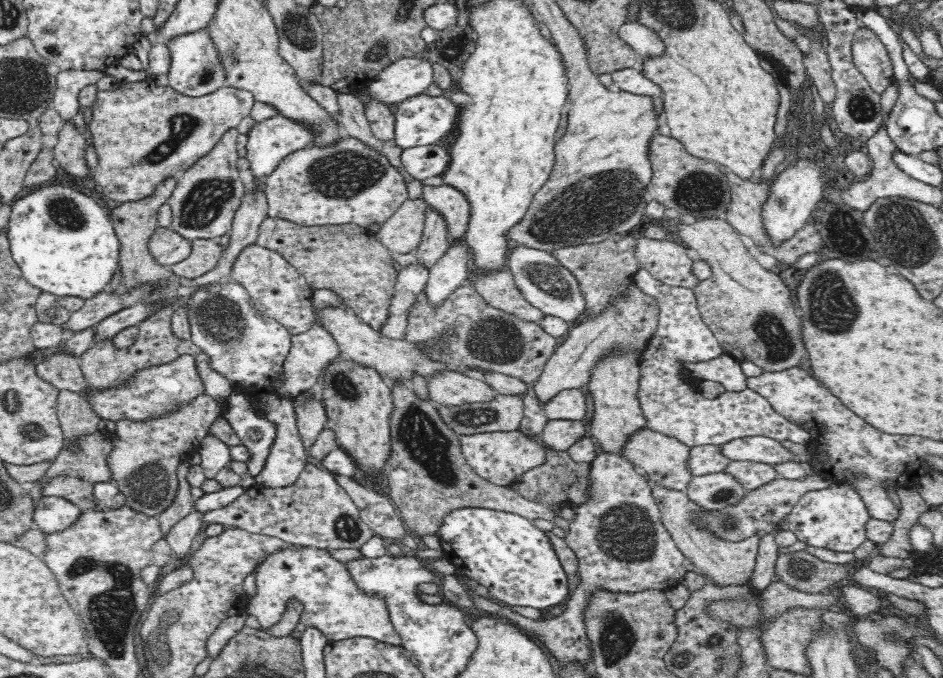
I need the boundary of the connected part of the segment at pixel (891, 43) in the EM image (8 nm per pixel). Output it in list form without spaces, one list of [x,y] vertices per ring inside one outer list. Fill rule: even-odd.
[[[876,9],[862,12],[856,12],[857,19],[860,23],[876,33],[876,36],[882,41],[882,44],[888,51],[891,63],[893,65],[893,78],[895,81],[906,80],[911,78],[907,65],[903,57],[903,48],[901,39],[898,34],[892,30],[886,17],[882,16]]]

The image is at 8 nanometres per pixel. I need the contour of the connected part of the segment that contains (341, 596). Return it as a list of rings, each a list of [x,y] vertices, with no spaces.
[[[297,545],[276,550],[259,562],[254,570],[254,579],[256,590],[248,598],[245,614],[254,616],[264,628],[272,627],[280,622],[287,611],[287,604],[294,599],[304,606],[300,623],[307,628],[318,627],[318,630],[322,631],[330,643],[348,638],[366,637],[394,646],[402,644],[390,619],[390,611],[388,611],[386,601],[376,595],[360,591],[346,564],[335,560],[329,551],[315,547],[298,547]]]

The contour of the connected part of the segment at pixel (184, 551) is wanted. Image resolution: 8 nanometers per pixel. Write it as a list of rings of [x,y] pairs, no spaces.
[[[194,508],[190,514],[178,520],[165,535],[170,549],[174,550],[178,557],[184,561],[193,552],[190,550],[192,548],[192,540],[194,540],[194,536],[200,532],[200,527],[204,524],[203,516],[204,512]]]

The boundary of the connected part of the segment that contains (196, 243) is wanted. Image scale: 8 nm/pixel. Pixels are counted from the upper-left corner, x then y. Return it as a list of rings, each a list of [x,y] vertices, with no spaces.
[[[194,239],[191,245],[192,252],[188,258],[169,266],[172,272],[187,279],[212,270],[224,250],[218,239]]]

